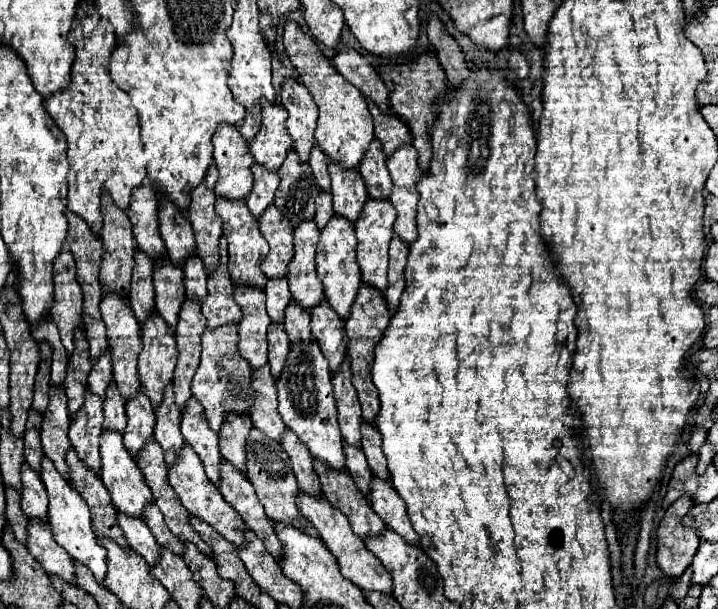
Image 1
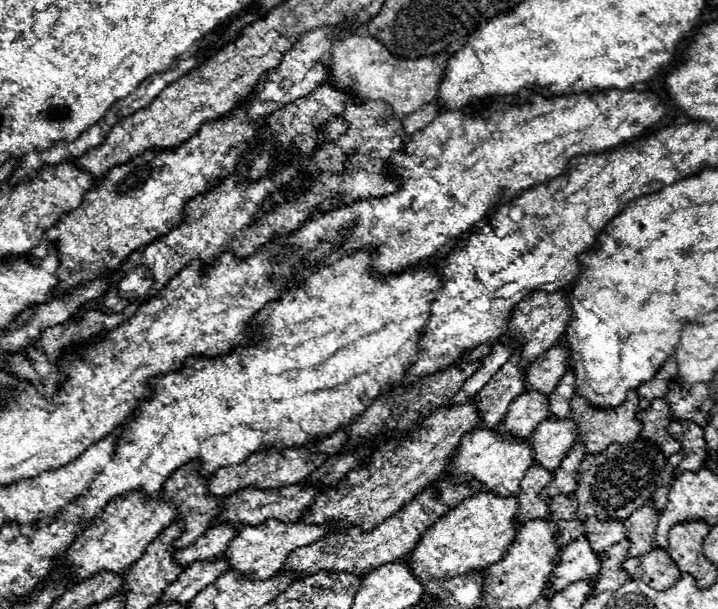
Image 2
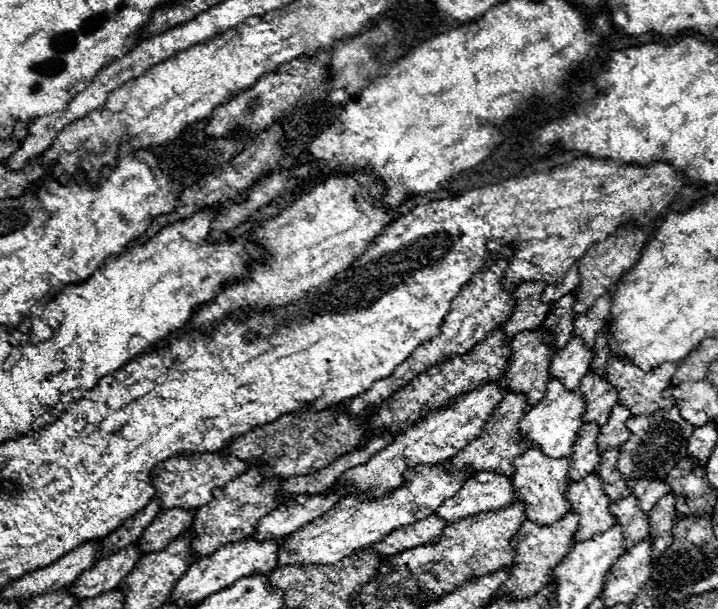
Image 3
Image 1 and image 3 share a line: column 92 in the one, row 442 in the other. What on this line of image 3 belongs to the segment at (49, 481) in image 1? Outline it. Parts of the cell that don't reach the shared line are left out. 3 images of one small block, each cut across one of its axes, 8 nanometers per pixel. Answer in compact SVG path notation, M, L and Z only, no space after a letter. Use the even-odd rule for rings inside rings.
M552 378L546 390L546 396L522 418L520 430L526 438L532 440L532 446L538 446L546 456L562 458L572 452L572 444L578 438L578 430L584 424L584 402L586 398L580 392L566 390L558 378Z

